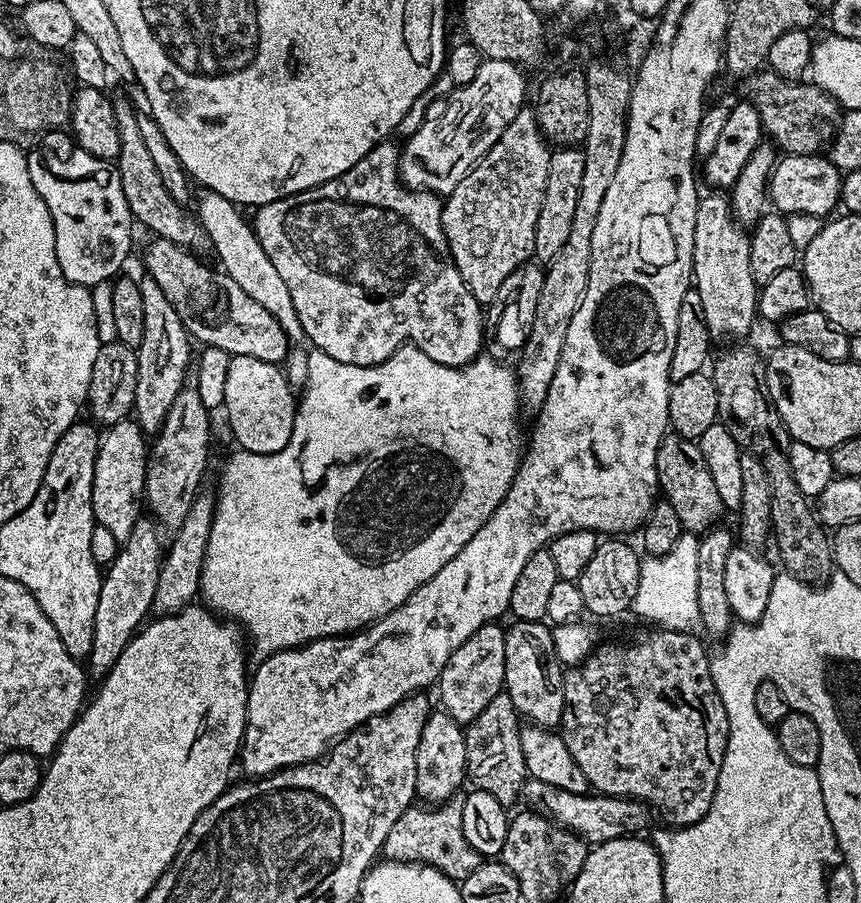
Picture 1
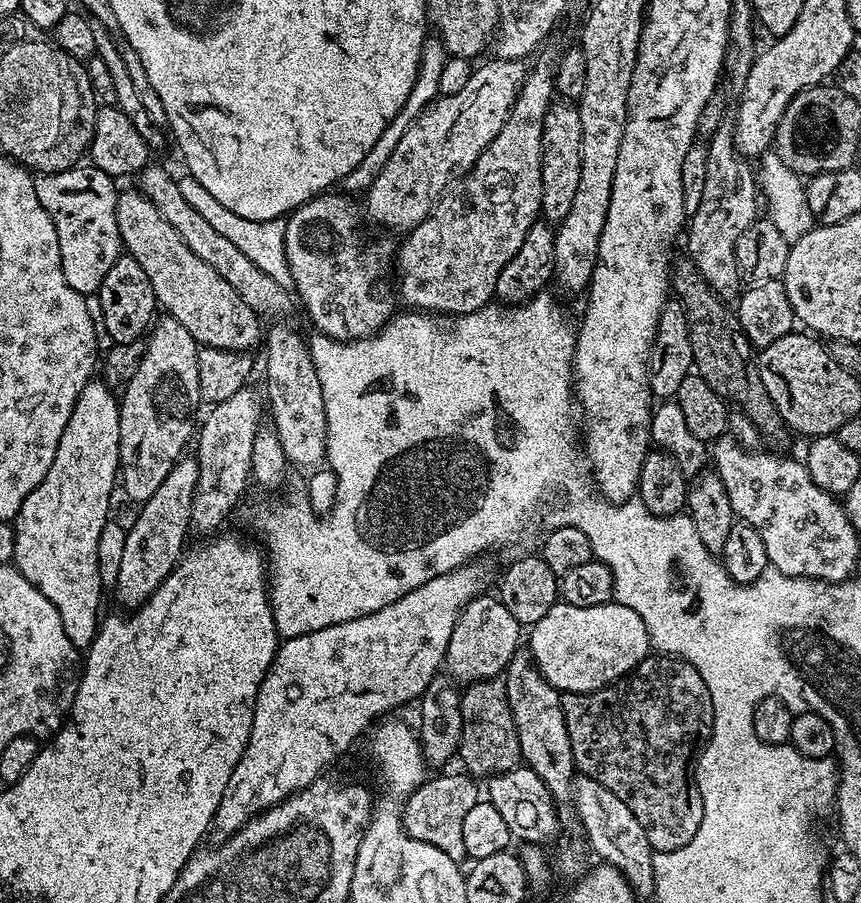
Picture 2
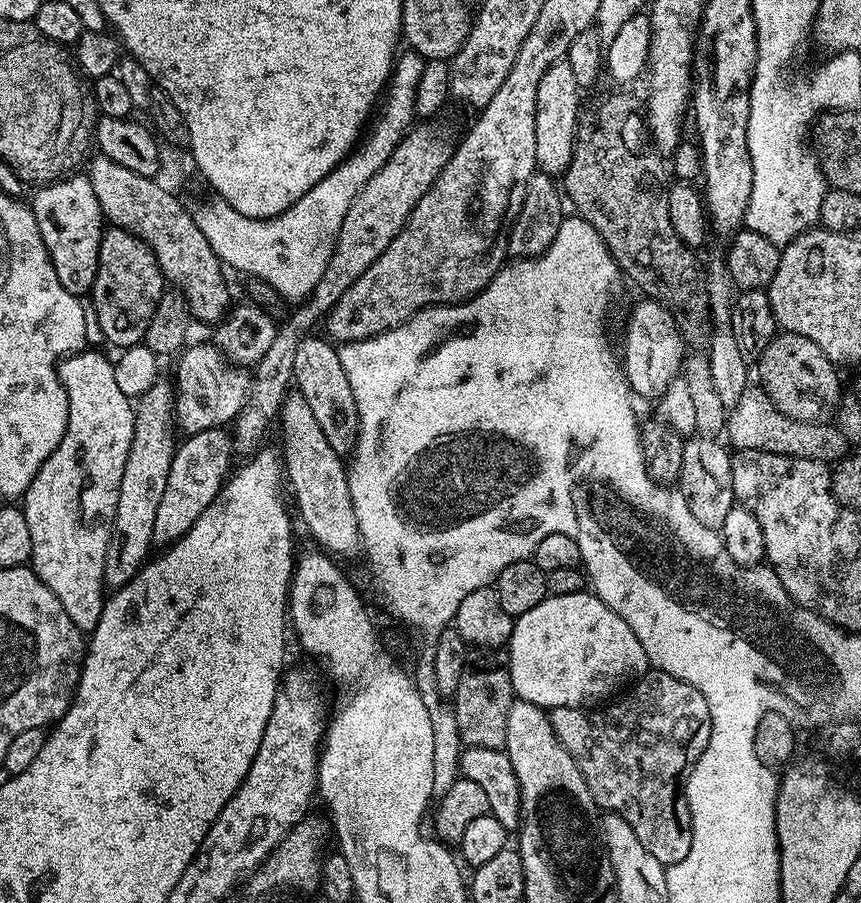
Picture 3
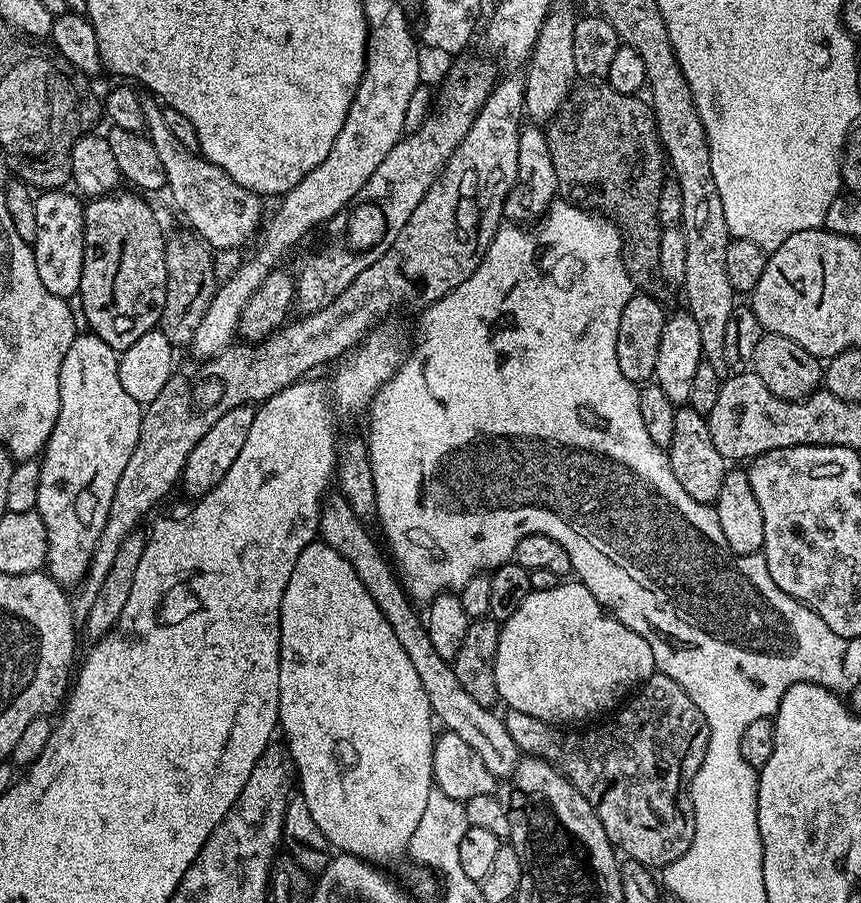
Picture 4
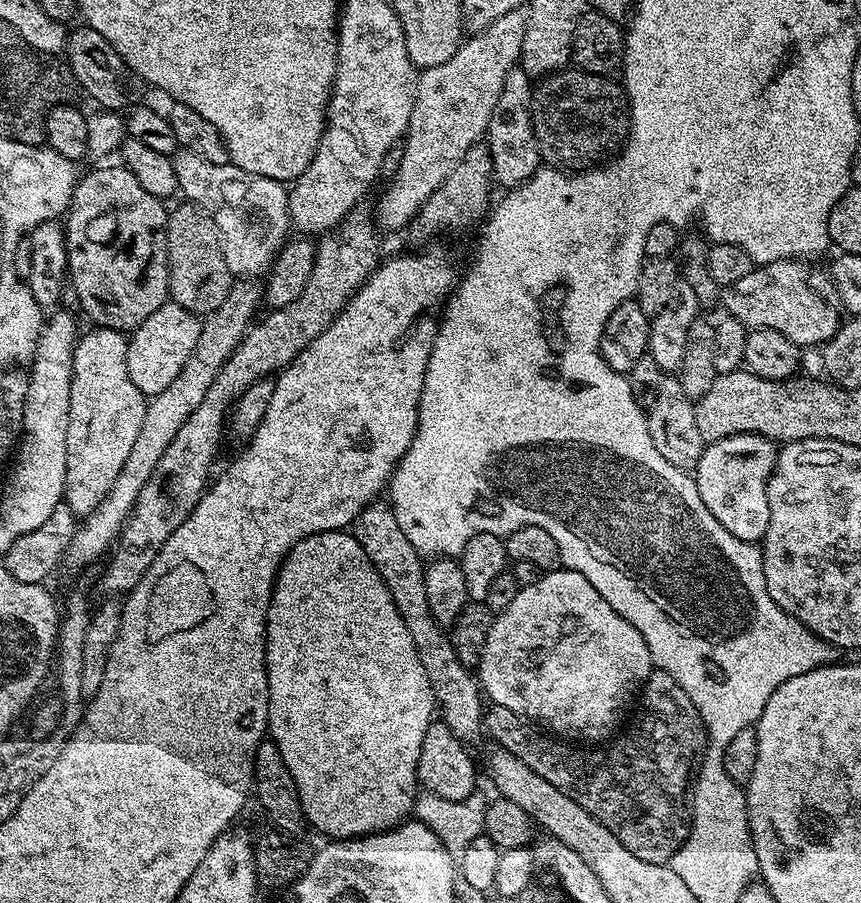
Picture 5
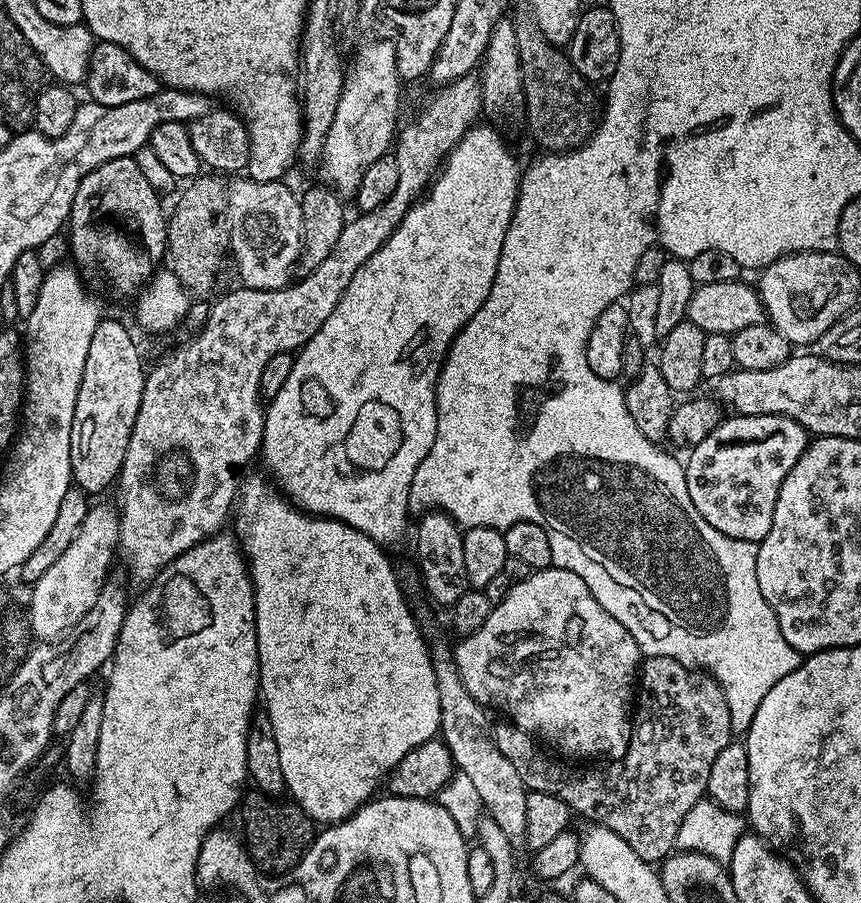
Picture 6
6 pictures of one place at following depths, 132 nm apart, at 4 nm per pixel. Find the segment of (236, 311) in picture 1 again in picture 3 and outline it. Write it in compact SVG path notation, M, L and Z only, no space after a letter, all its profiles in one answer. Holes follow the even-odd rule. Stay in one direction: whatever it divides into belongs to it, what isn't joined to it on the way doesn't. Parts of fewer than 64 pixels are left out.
M96 154L91 160L86 175L90 186L94 186L94 195L104 211L105 221L133 232L150 246L165 281L184 297L189 313L195 319L197 316L209 326L223 320L230 301L224 276L220 273L220 259L210 250L210 242L206 242L202 230L198 230L191 211L187 207L184 209L181 197L162 190L153 177L134 174L134 170L126 170L126 166L118 166L118 162L110 158Z

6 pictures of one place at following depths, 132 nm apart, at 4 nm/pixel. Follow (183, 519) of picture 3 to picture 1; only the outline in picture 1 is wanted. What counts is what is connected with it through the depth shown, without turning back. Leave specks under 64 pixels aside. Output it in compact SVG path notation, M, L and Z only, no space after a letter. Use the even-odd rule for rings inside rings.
M139 519L130 538L119 545L116 556L103 573L98 606L94 609L94 642L86 657L87 671L91 675L93 672L96 678L103 678L110 671L114 662L118 662L122 650L126 650L132 637L149 619L154 590L158 587L160 563L164 561L166 551L165 545L160 545L160 535L162 532L155 519Z

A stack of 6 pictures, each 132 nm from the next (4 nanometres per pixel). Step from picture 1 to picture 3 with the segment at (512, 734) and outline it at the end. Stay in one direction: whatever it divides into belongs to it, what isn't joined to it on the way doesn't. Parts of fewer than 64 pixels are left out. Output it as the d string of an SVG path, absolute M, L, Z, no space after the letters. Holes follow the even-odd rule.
M488 654L477 668L469 667L458 682L454 697L458 734L464 748L503 749L506 742L506 714L514 699L512 684L508 680L508 669Z

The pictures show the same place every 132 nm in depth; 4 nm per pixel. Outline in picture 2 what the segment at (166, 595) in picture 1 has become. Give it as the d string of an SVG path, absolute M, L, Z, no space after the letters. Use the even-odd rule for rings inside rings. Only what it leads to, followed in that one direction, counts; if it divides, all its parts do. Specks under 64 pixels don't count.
M249 386L226 398L226 402L211 405L207 411L208 417L201 428L199 425L194 440L199 480L192 503L191 531L216 534L221 531L224 519L235 510L236 503L243 498L244 491L253 479L251 454L255 434L262 425L260 415L266 412L266 400L261 389L259 392L255 386Z

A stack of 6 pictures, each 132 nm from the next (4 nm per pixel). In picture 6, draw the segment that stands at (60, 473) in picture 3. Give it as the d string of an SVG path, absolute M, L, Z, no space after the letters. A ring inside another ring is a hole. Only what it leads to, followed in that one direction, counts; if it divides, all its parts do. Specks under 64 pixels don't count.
M101 319L100 325L94 330L94 338L90 338L90 350L86 353L86 366L82 370L82 386L78 390L74 426L70 434L70 466L75 487L95 494L117 483L120 467L126 458L126 446L134 430L134 418L138 418L145 375L146 364L140 361L140 348L135 338L118 321Z

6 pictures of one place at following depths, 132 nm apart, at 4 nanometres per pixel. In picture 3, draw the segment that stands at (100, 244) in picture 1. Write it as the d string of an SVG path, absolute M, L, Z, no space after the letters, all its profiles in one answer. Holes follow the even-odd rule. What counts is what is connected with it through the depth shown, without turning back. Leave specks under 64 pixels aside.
M72 174L55 182L45 183L36 192L36 197L30 200L30 207L34 218L38 222L38 230L42 234L42 242L46 246L52 265L58 274L58 282L70 290L70 294L84 298L92 291L92 283L98 270L98 254L100 243L104 237L106 221L104 211L100 208L98 198L94 195L94 186L90 186L87 175Z

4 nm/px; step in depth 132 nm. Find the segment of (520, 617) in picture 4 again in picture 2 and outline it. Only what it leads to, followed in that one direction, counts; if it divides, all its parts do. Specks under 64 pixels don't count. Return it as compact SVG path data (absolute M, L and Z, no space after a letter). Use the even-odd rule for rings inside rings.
M558 602L546 618L531 625L526 648L552 688L565 692L596 692L633 672L650 655L646 622L618 603L570 606Z

